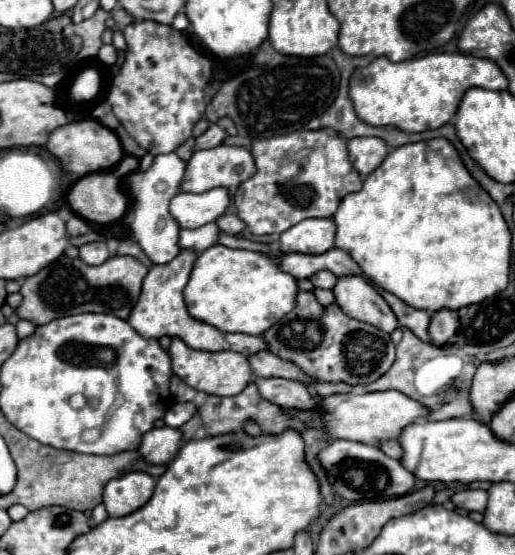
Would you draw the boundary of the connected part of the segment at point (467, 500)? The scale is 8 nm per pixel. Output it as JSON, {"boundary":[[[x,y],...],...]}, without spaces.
{"boundary":[[[463,490],[463,492],[457,492],[451,500],[457,504],[457,508],[463,508],[467,512],[485,512],[487,508],[485,490]]]}

